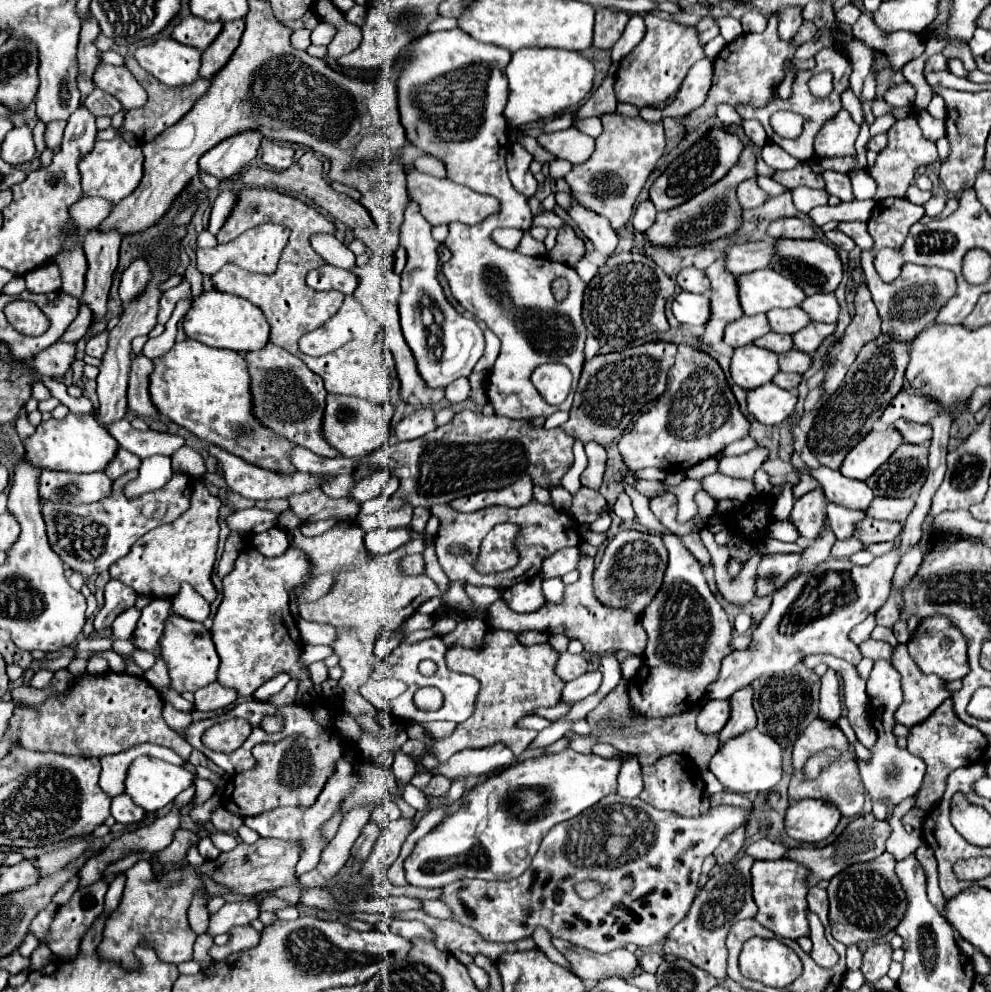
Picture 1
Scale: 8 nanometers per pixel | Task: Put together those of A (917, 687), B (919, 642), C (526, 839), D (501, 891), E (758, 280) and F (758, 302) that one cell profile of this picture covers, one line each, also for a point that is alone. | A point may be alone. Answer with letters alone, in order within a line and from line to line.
A
B
C
D
E F

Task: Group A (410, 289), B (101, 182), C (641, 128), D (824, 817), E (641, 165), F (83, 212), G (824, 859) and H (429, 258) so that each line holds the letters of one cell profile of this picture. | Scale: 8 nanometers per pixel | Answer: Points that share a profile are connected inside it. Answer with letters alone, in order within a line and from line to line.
A H
B
C E
D
F
G

